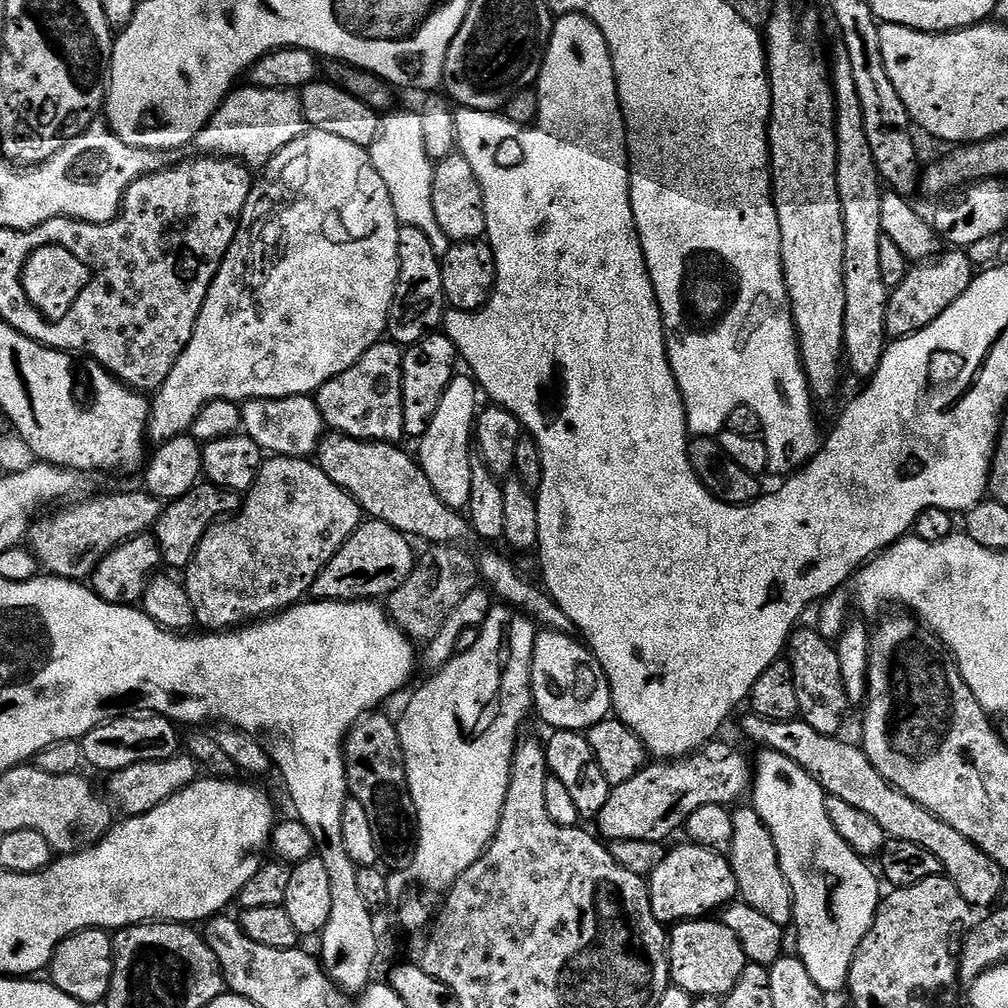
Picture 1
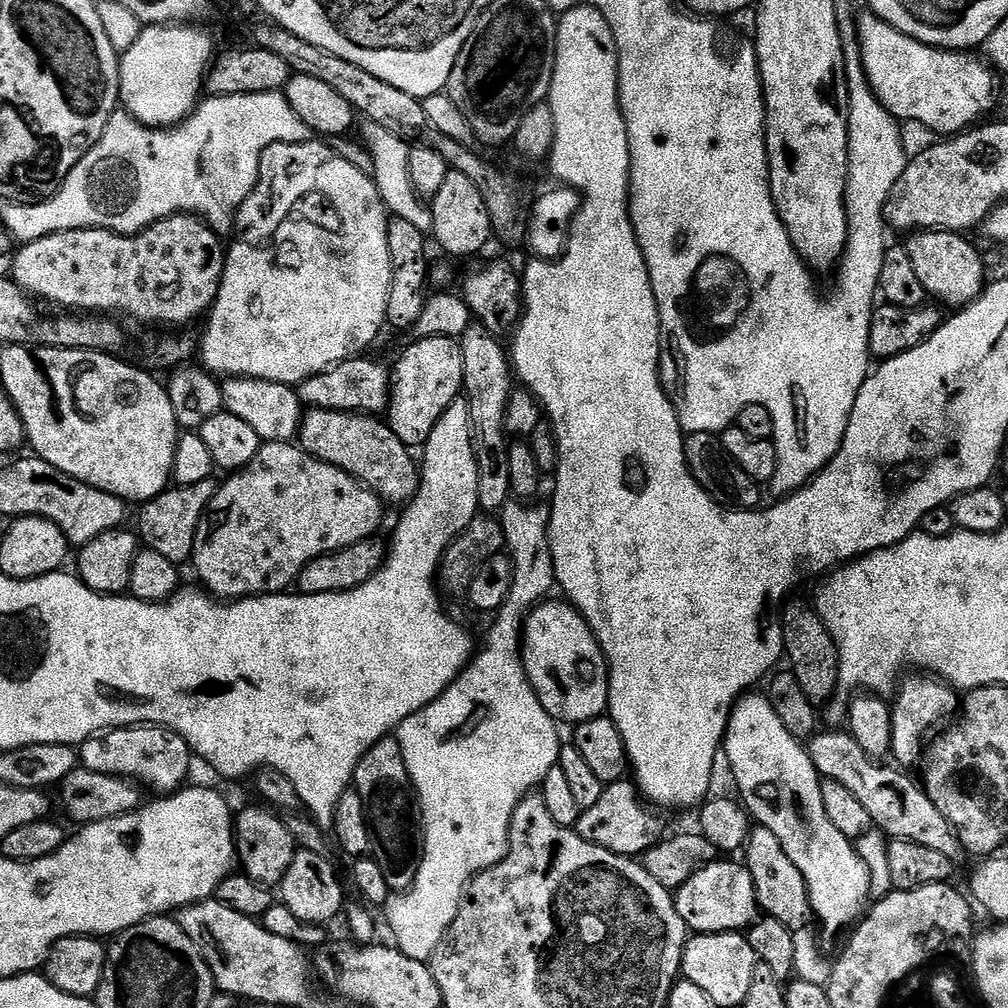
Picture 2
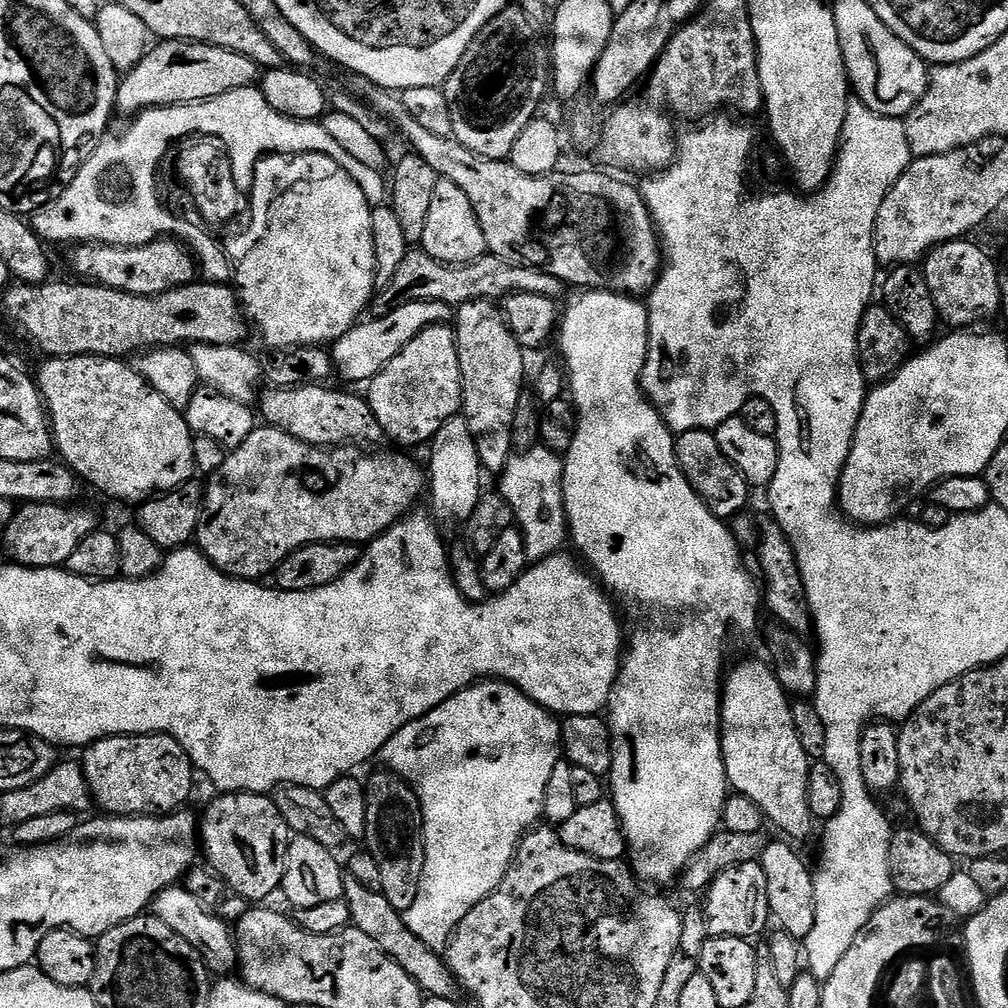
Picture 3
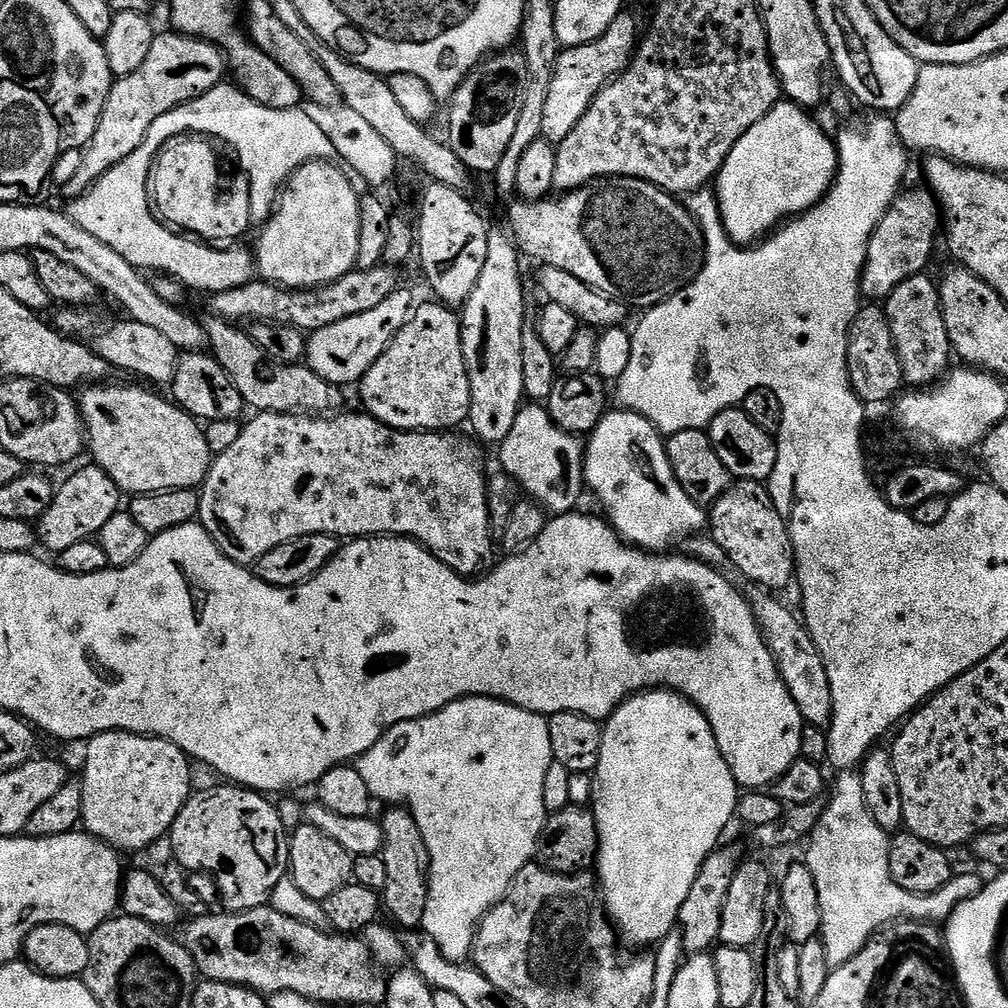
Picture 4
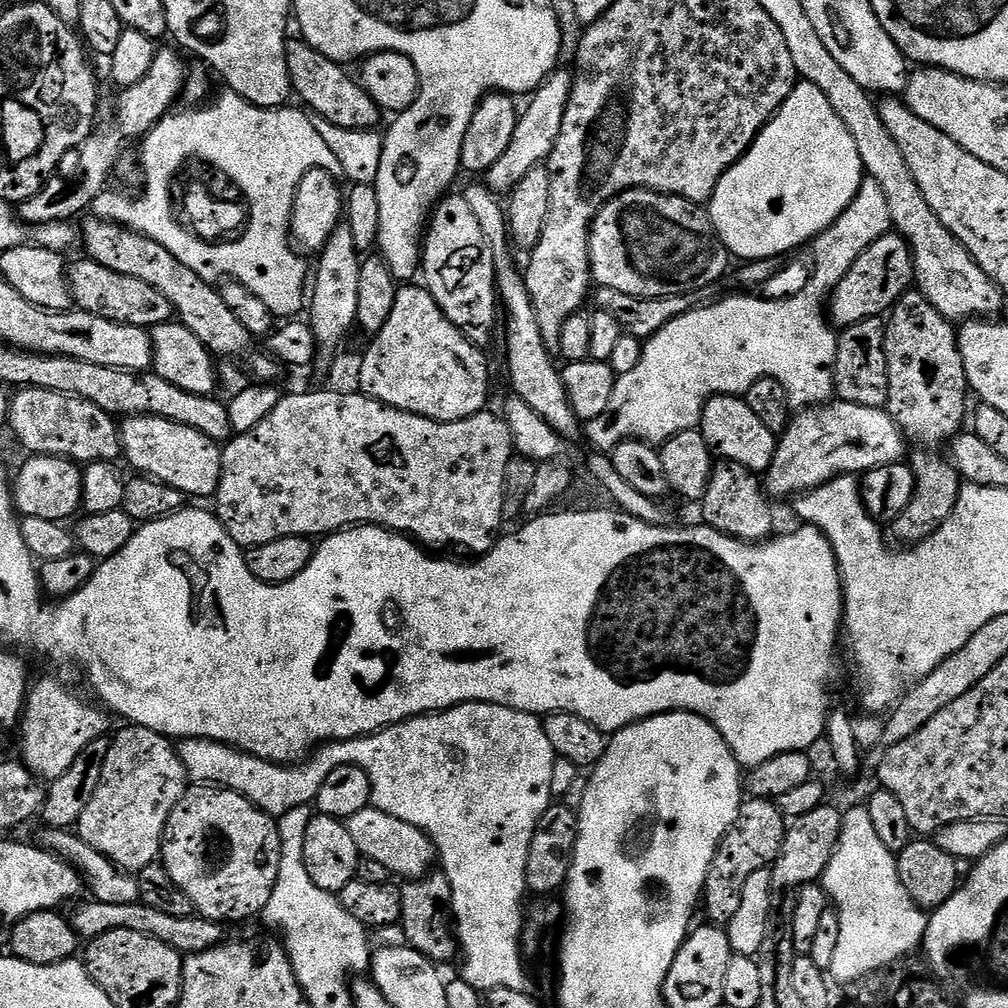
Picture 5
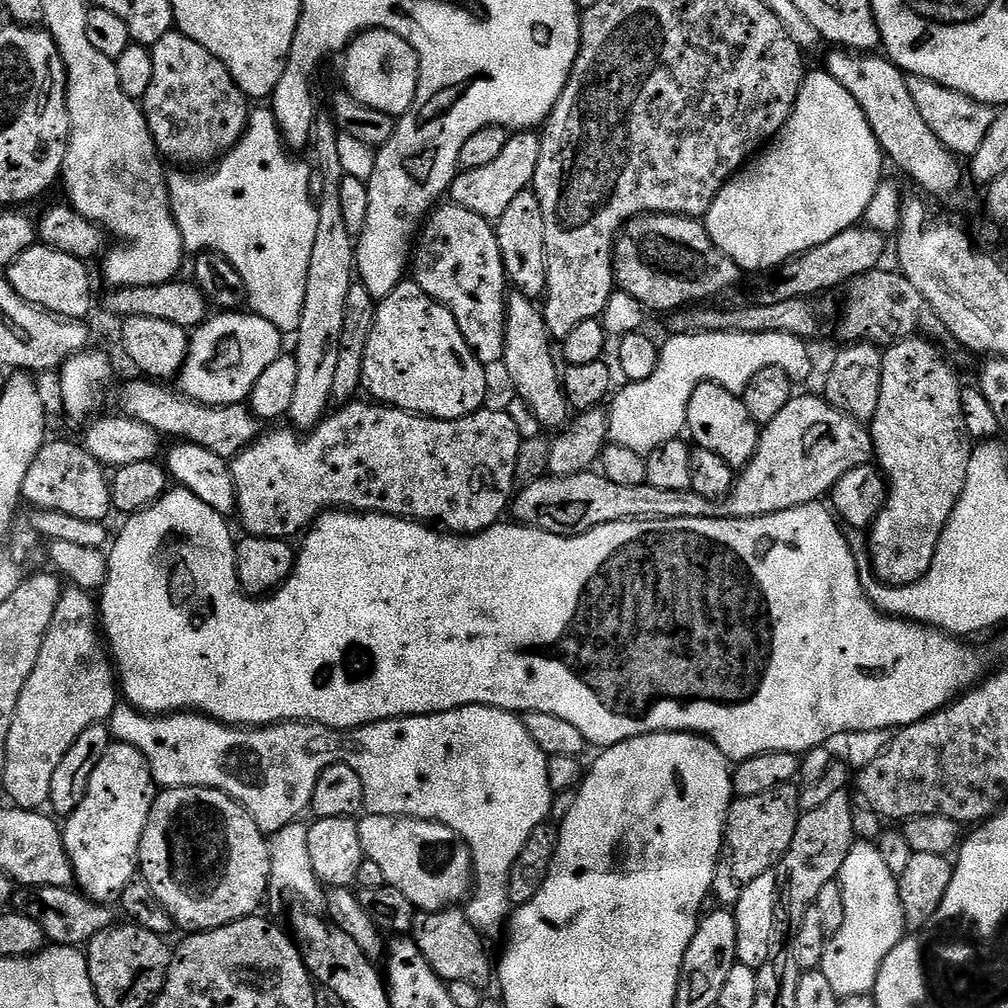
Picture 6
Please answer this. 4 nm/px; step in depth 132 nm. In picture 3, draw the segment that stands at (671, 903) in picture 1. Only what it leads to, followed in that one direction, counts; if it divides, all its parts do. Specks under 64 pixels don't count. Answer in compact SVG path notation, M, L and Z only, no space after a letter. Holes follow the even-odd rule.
M746 862L718 874L718 878L714 878L712 885L707 888L704 898L704 919L708 921L708 931L712 936L733 936L751 941L752 936L765 935L764 927L770 924L770 913L766 874L759 862Z

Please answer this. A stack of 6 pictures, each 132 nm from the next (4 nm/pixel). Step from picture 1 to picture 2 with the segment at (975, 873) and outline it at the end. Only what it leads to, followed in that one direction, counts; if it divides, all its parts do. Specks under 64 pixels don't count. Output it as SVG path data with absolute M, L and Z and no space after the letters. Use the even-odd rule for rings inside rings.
M828 730L832 732L821 731L809 740L807 749L808 756L811 761L814 762L816 771L820 773L823 779L832 780L841 783L845 786L846 790L850 791L850 794L854 795L866 812L870 814L870 818L873 825L882 833L885 837L895 840L904 840L916 842L920 846L927 846L930 850L940 851L943 855L952 858L953 860L959 859L959 855L962 854L960 846L960 840L956 836L956 832L952 828L952 824L949 823L947 818L942 814L940 810L932 802L930 802L929 796L924 792L923 787L916 785L904 774L898 772L899 769L895 767L886 768L880 766L873 757L868 756L860 746L858 742L855 742L851 736L851 733L841 730Z

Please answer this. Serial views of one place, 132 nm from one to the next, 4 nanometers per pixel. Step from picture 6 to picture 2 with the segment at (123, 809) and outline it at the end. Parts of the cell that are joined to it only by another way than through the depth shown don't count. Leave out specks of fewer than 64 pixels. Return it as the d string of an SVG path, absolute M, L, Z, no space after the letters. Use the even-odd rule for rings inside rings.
M133 726L113 728L85 740L78 748L78 760L83 767L135 780L145 789L153 788L156 794L171 794L185 787L188 767L194 761L194 753L182 737L171 728L159 726Z

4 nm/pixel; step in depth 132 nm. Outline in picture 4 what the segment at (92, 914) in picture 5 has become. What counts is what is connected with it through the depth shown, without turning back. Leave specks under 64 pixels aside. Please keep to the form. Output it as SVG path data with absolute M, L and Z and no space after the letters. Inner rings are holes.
M271 906L245 912L221 911L221 916L197 915L197 920L185 923L179 929L178 939L194 958L197 973L209 980L221 980L224 984L241 984L253 992L271 994L293 992L320 1004L380 1004L385 1003L388 986L385 977L372 972L372 950L363 939L352 934L333 934L324 928L298 922L286 914L278 914Z

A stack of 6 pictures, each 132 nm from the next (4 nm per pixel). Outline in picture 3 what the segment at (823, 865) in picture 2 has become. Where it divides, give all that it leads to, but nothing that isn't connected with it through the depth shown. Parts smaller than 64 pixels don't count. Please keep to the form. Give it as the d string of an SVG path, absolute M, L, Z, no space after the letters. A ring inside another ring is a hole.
M748 660L727 673L722 684L720 705L720 745L724 751L724 765L728 783L739 795L750 798L764 811L765 817L788 836L808 836L812 832L814 817L808 805L808 769L810 758L798 742L798 730L794 730L792 704L775 671L760 660Z

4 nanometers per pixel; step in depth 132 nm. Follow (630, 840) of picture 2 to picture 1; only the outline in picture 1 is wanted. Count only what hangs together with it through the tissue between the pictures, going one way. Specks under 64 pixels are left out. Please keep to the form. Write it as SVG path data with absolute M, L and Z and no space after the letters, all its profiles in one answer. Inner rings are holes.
M709 742L691 756L679 760L649 763L641 772L634 774L630 782L622 782L622 786L612 788L606 798L606 806L602 806L596 815L595 831L608 842L633 840L659 845L667 836L674 835L676 831L679 833L690 814L701 806L735 805L735 800L749 791L754 768L738 749L720 743Z

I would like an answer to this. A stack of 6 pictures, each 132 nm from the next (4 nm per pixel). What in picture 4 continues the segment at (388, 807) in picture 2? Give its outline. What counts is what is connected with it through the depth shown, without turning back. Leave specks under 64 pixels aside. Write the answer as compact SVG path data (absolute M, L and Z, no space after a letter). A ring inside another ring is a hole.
M392 806L385 812L388 813L380 820L385 842L382 855L386 862L386 886L382 893L382 908L387 915L389 912L404 930L416 930L424 923L430 854L426 850L422 830L418 830L418 822L414 822L407 808Z

